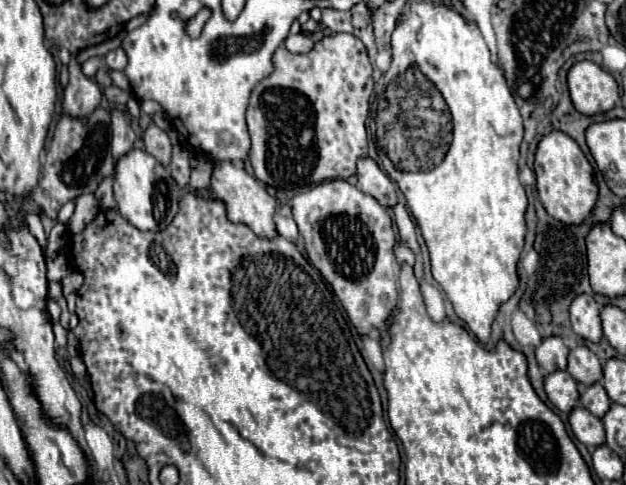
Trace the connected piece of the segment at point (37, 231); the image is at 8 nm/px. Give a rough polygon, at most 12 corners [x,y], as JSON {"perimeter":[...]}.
{"perimeter":[[26,213],[23,220],[44,253],[47,238],[39,215]]}

